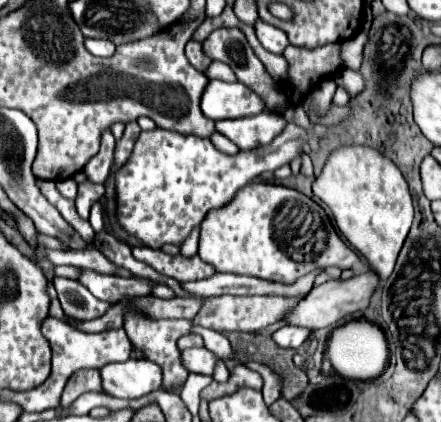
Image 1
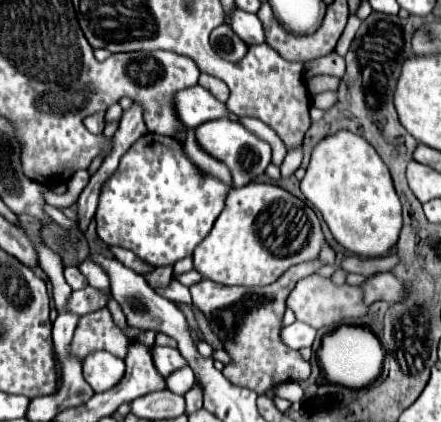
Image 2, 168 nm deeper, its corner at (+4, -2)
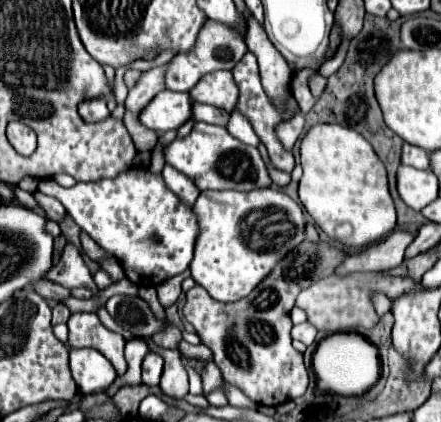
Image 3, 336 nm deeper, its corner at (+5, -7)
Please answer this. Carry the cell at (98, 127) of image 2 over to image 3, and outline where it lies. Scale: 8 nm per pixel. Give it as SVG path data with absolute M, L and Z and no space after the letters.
M91 99L91 101L85 101L79 105L79 115L87 123L99 123L99 121L107 119L111 113L103 99Z

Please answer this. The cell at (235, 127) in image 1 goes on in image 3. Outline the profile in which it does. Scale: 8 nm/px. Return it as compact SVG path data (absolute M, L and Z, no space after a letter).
M197 121L185 139L175 139L165 149L167 163L195 179L201 191L205 189L235 189L253 191L257 187L269 187L271 179L257 147L245 145L235 139L225 127Z

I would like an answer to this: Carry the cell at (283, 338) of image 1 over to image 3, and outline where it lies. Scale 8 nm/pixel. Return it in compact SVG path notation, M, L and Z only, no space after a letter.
M301 323L301 325L293 325L291 329L291 337L303 341L305 345L311 345L317 337L317 329L311 323Z

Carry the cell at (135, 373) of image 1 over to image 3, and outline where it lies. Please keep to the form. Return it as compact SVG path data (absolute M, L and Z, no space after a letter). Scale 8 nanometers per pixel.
M71 349L69 367L79 393L107 391L117 379L111 363L107 363L107 359L95 349Z

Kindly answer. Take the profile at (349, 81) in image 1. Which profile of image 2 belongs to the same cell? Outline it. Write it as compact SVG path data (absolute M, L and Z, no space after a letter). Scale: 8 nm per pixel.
M324 92L318 96L312 96L312 106L320 108L320 110L328 110L334 102L336 102L336 92Z

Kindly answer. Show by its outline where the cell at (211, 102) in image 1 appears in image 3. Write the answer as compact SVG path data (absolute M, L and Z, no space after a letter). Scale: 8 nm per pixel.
M161 91L155 95L155 99L143 109L139 115L139 123L153 131L171 131L179 129L183 123L187 123L193 117L193 99L189 93L177 93L177 91Z

